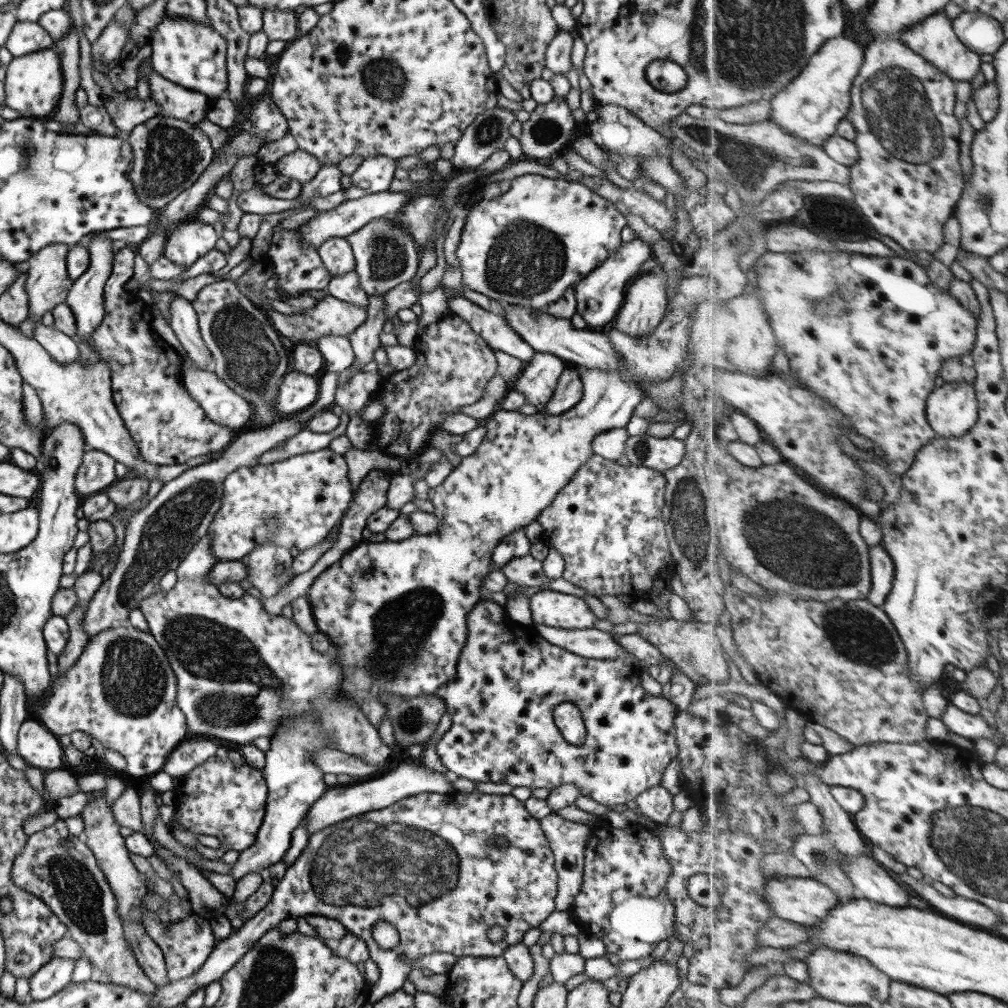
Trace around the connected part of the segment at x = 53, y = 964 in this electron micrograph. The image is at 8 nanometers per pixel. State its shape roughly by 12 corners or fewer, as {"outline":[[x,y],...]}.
{"outline":[[54,956],[29,978],[34,1001],[71,982],[76,960]]}

